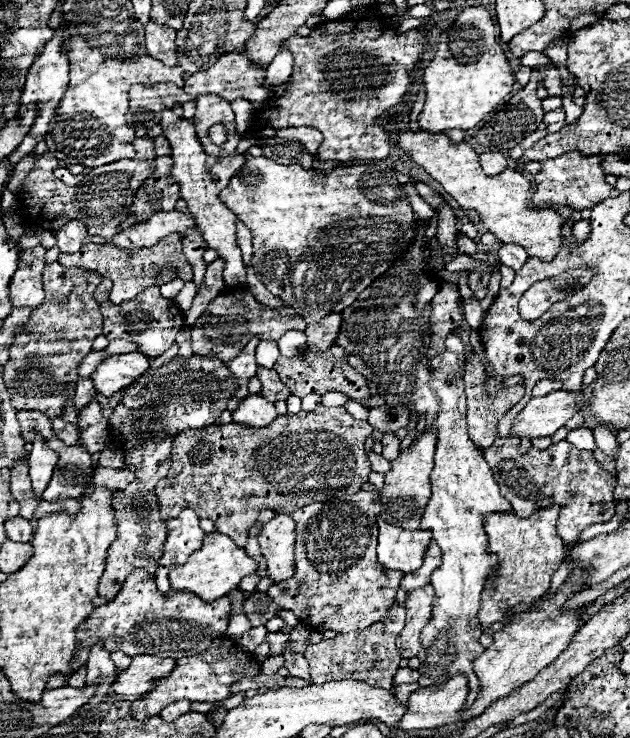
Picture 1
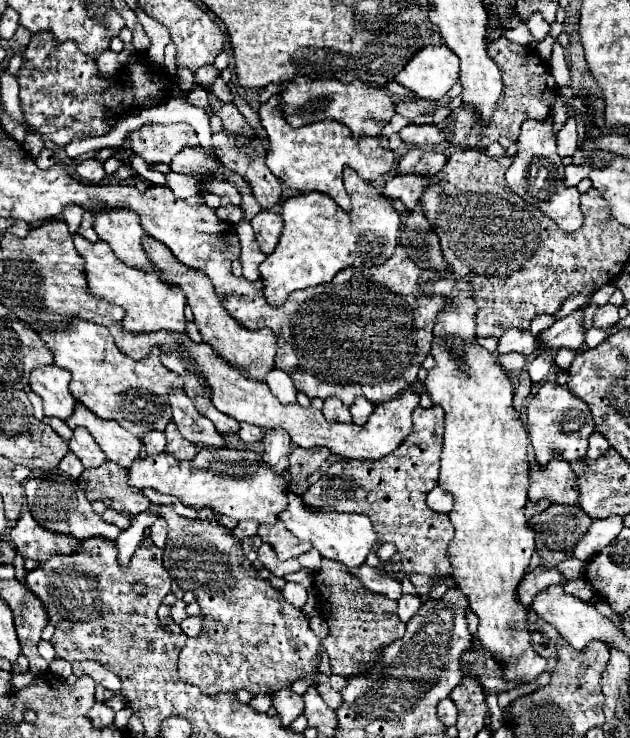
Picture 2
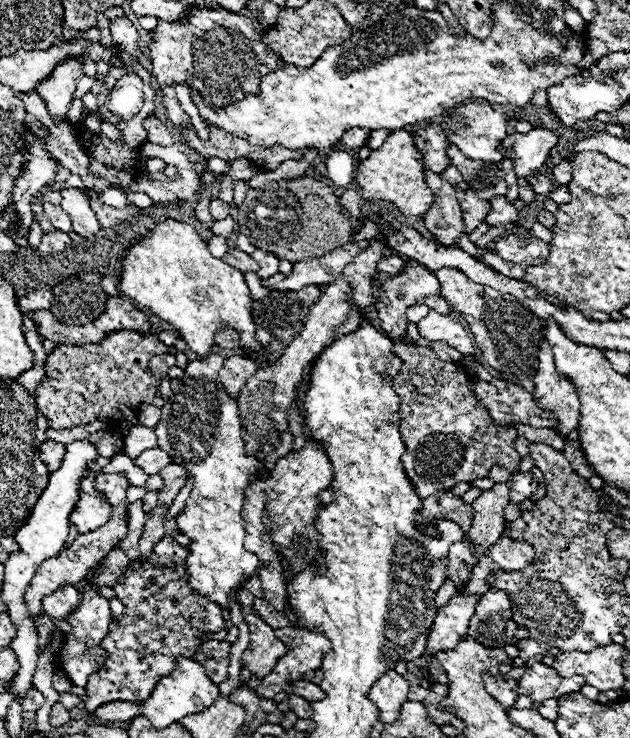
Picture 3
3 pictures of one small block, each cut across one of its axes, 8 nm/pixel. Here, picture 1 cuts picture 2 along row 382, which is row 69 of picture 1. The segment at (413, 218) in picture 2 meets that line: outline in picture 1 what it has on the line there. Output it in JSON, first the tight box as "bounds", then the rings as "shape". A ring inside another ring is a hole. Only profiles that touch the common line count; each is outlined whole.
{"bounds":[418,6,514,134],"shape":[[[480,6],[462,10],[440,34],[438,52],[424,70],[426,102],[418,116],[418,126],[430,134],[446,130],[470,130],[480,124],[514,88],[514,74],[506,52],[502,52],[500,30],[490,12]]]}

